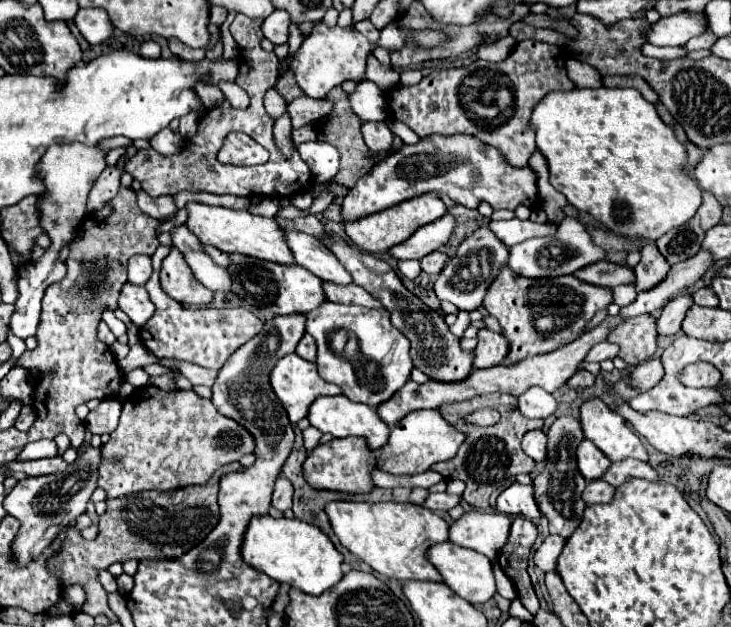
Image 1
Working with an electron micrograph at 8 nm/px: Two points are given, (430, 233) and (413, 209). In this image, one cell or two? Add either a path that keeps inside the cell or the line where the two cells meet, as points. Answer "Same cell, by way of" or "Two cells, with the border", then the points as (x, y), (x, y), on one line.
Two cells, with the border (388, 252), (391, 248), (405, 243), (405, 240), (408, 240), (421, 226), (434, 222), (448, 211)

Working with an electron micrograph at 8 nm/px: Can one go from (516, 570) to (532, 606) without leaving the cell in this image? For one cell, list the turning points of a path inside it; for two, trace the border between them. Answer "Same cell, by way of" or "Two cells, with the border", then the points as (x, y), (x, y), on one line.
Same cell, by way of (522, 588)

